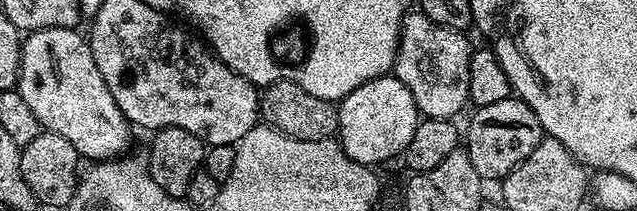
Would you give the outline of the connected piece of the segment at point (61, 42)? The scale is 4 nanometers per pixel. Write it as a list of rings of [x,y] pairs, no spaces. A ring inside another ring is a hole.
[[[36,28],[28,36],[31,37],[23,40],[17,90],[33,109],[33,114],[37,114],[40,125],[46,131],[61,134],[61,138],[73,142],[73,150],[77,150],[84,161],[114,160],[123,156],[131,148],[133,128],[109,94],[109,86],[105,86],[105,78],[101,78],[97,62],[93,62],[88,37],[84,33],[82,36],[75,28]]]

